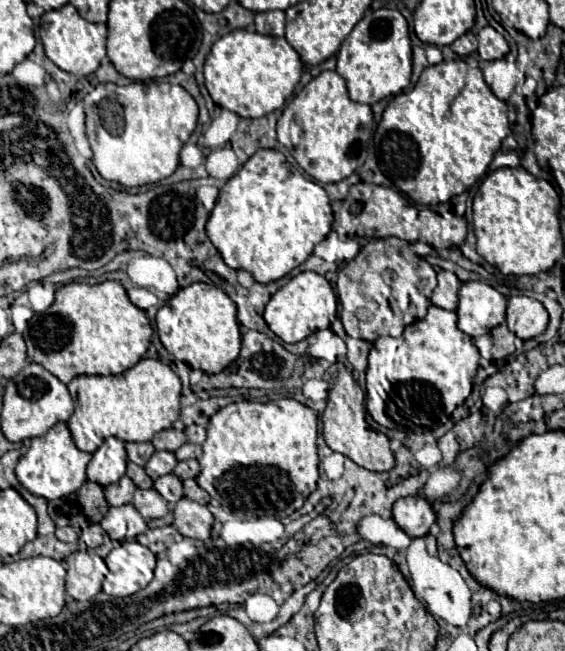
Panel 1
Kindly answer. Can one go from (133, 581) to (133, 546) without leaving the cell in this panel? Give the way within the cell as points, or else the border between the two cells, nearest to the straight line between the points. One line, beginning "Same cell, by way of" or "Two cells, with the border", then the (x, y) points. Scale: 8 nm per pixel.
Same cell, by way of (132, 572), (137, 561)

